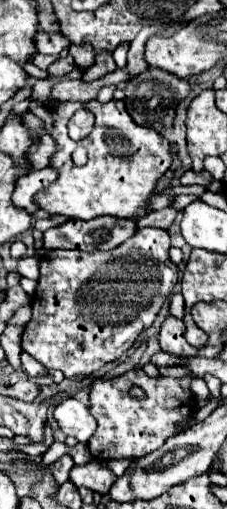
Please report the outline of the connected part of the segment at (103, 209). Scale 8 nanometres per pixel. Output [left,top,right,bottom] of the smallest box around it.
[34,101,172,219]

